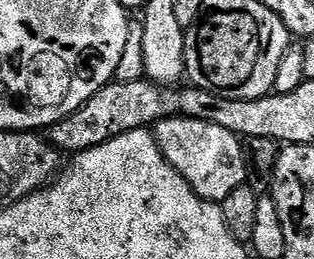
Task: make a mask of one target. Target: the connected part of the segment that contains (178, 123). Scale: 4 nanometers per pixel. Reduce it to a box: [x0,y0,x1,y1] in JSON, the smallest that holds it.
[153,118,248,204]

